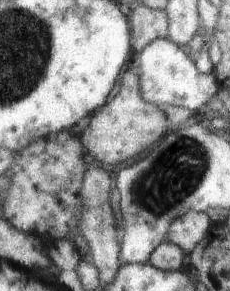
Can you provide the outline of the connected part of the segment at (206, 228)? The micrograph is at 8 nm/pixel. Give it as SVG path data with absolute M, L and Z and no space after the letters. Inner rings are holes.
M188 211L175 218L167 230L166 241L178 245L184 253L190 254L210 231L212 223L204 212Z

